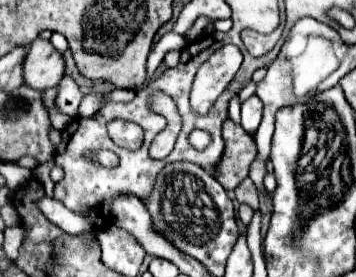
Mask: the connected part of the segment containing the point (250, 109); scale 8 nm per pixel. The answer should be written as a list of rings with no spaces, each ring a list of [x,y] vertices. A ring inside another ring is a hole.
[[[252,95],[248,101],[242,103],[242,127],[250,135],[254,135],[260,121],[262,121],[262,103],[256,95]]]

